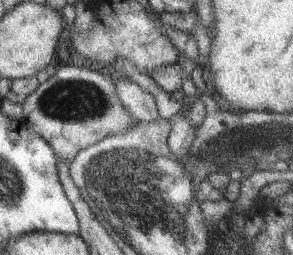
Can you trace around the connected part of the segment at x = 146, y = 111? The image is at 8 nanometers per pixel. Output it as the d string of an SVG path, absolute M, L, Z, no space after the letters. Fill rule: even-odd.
M112 79L120 103L126 107L131 115L141 122L150 122L160 118L154 96L145 91L130 79Z

